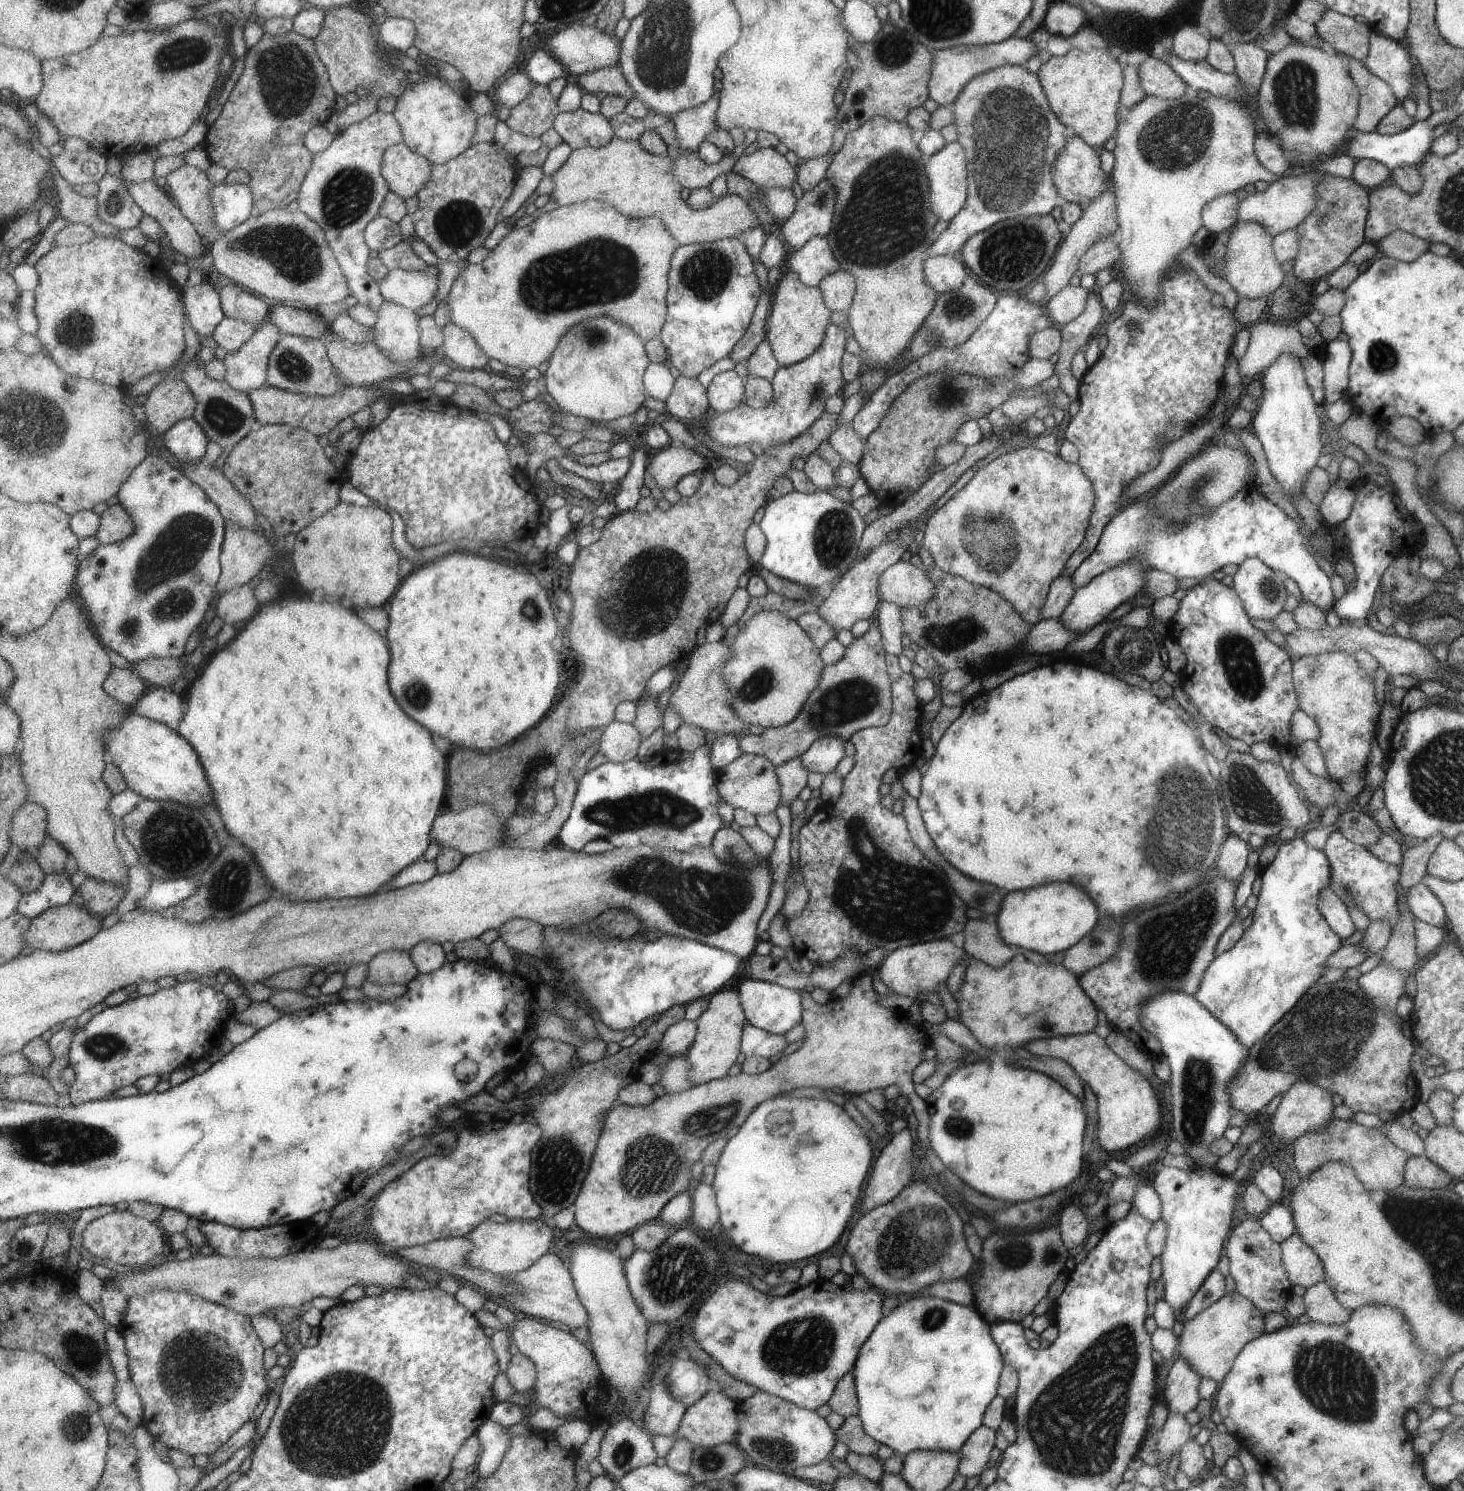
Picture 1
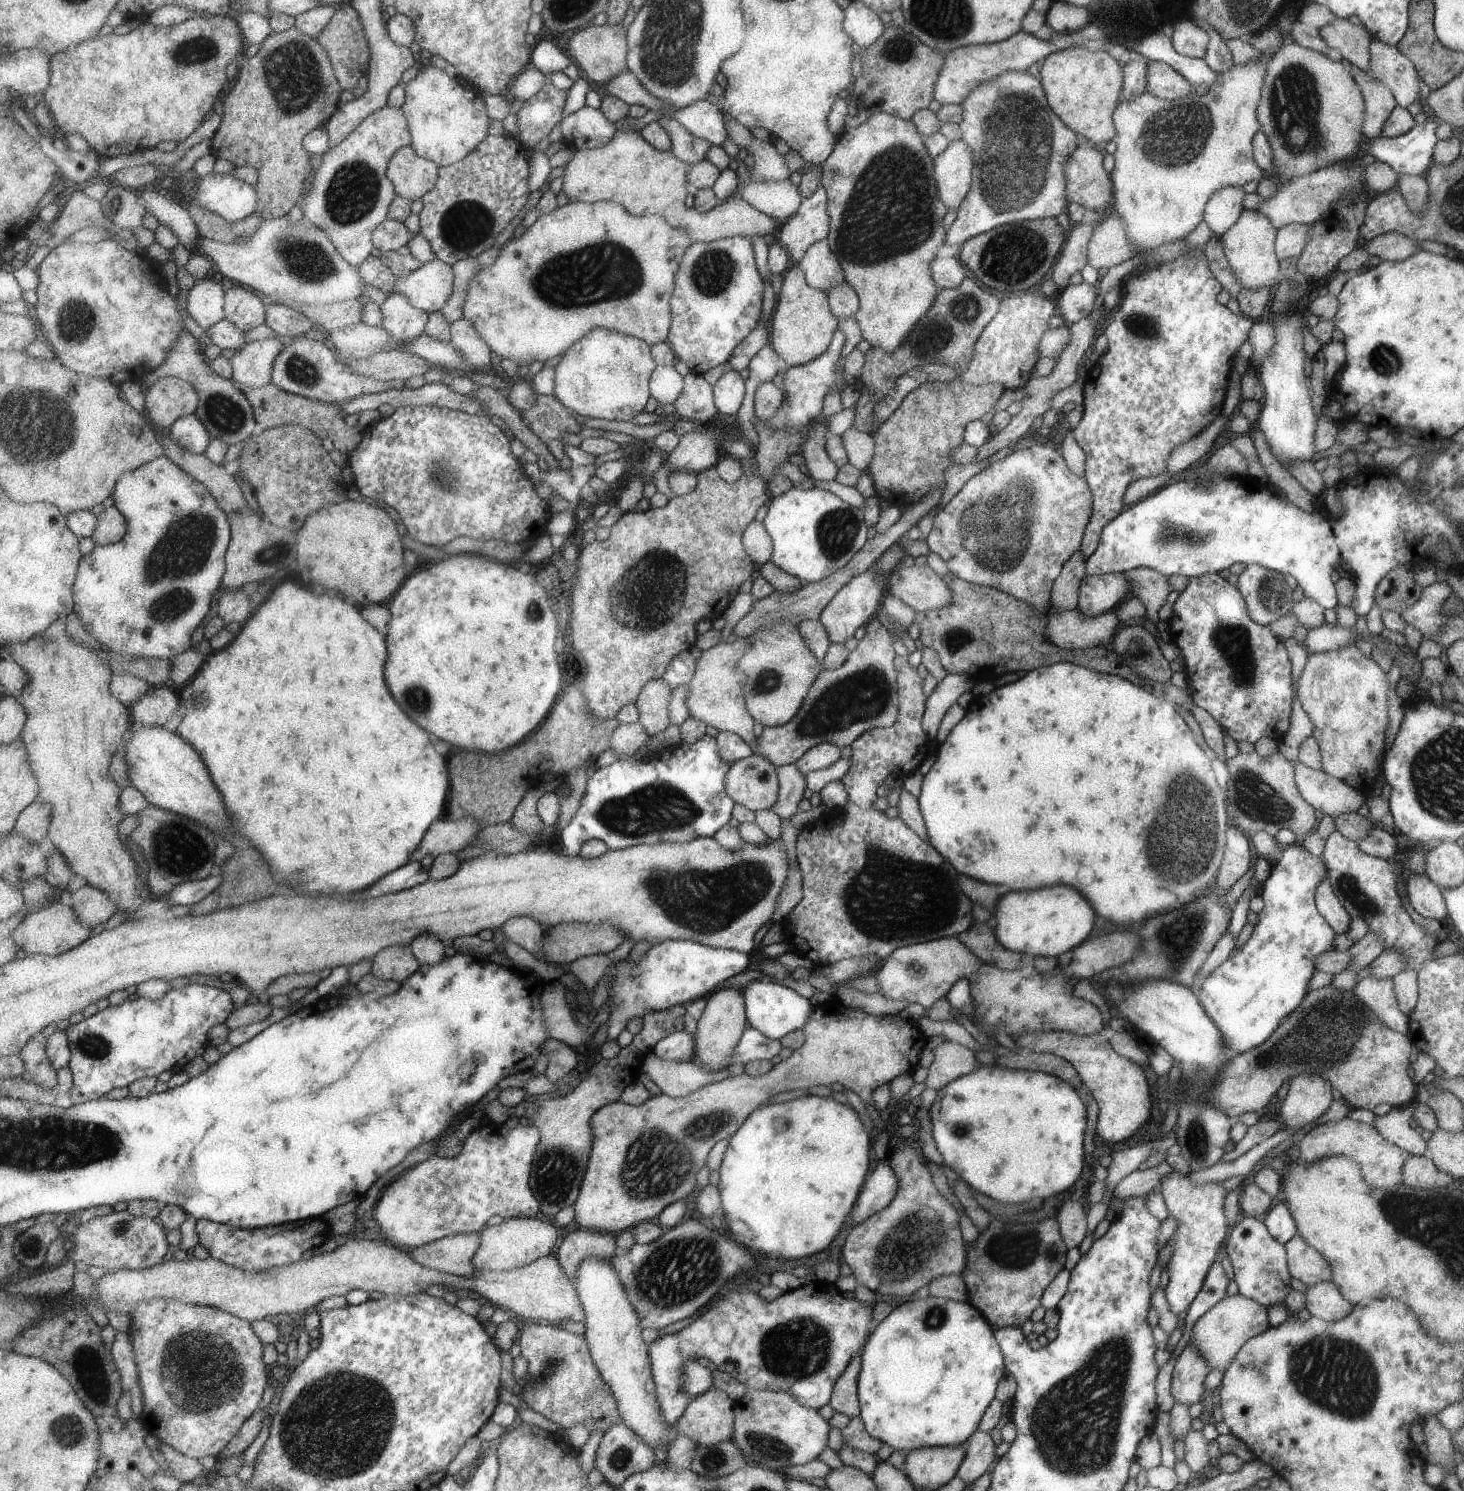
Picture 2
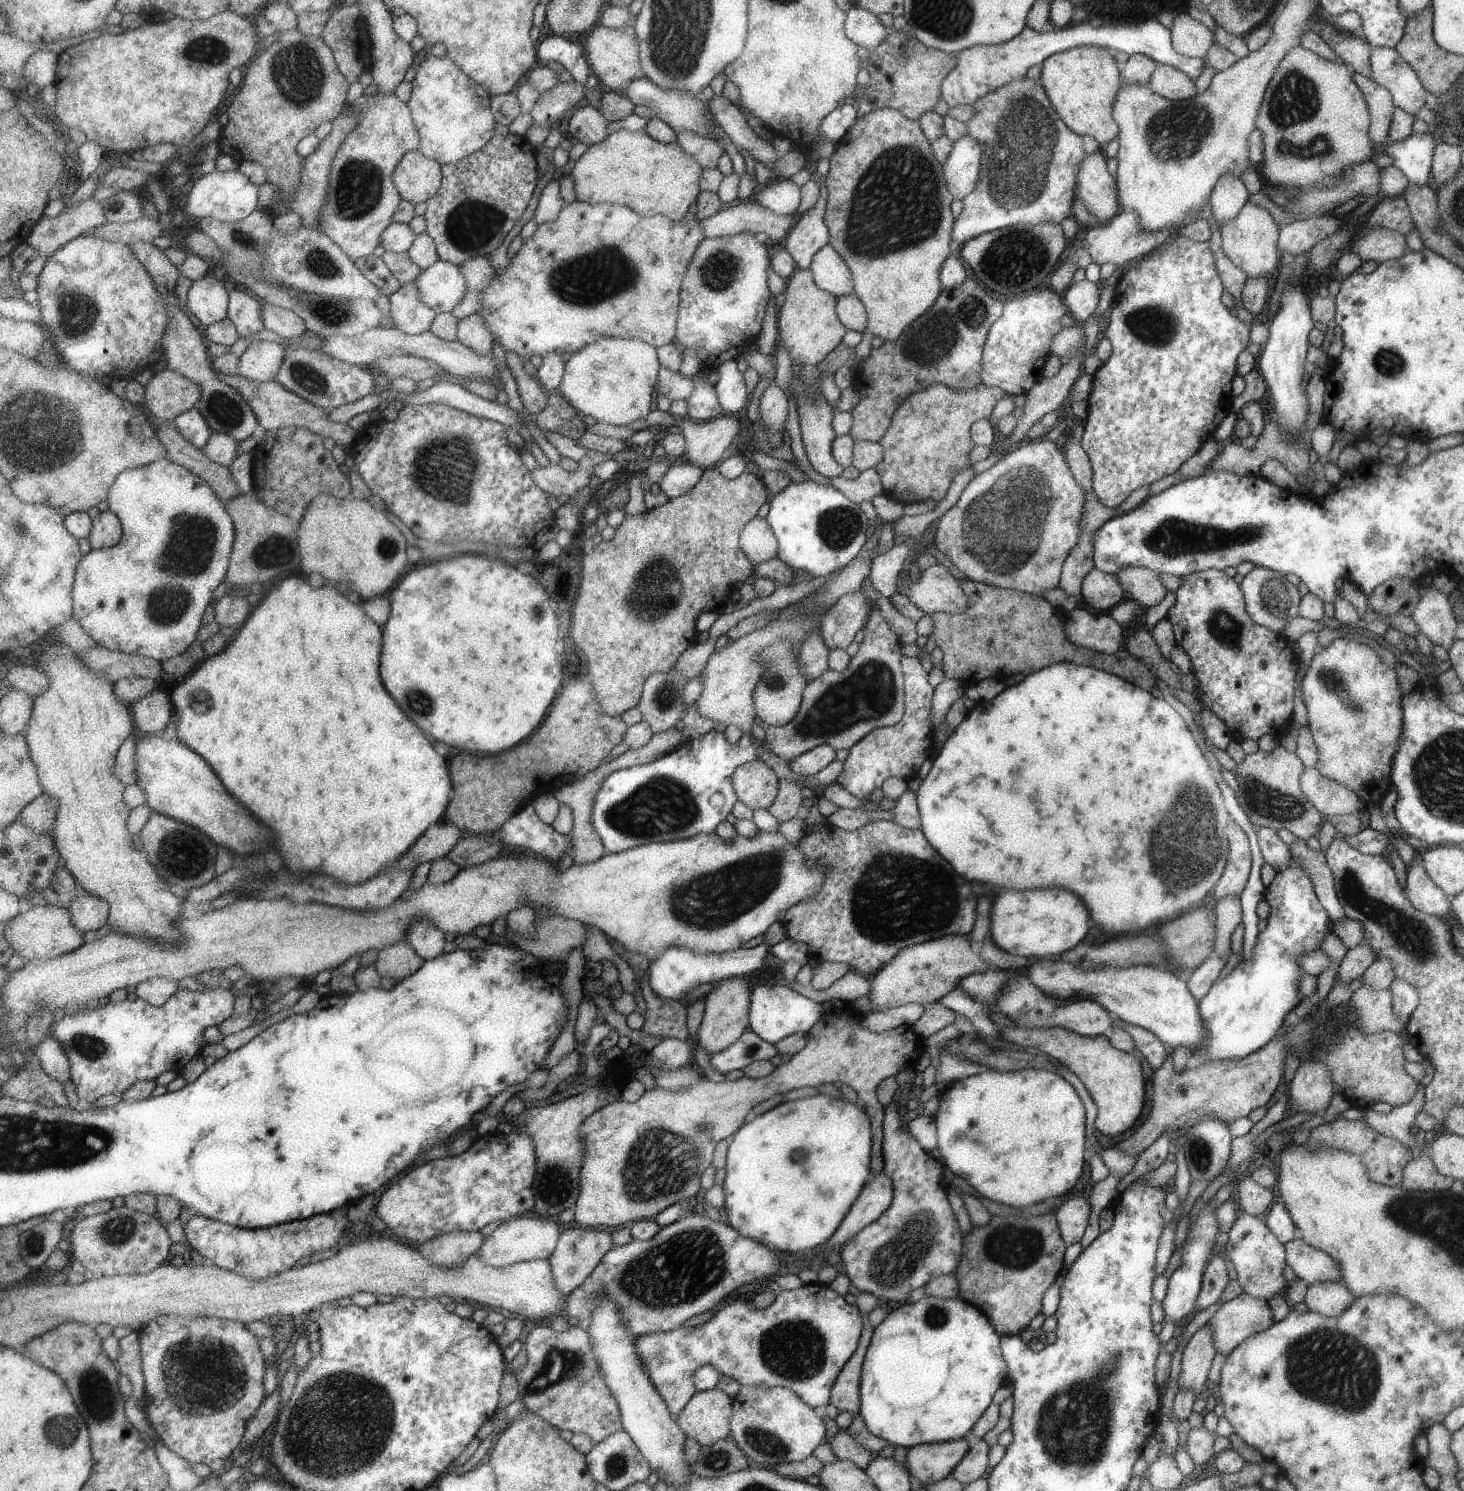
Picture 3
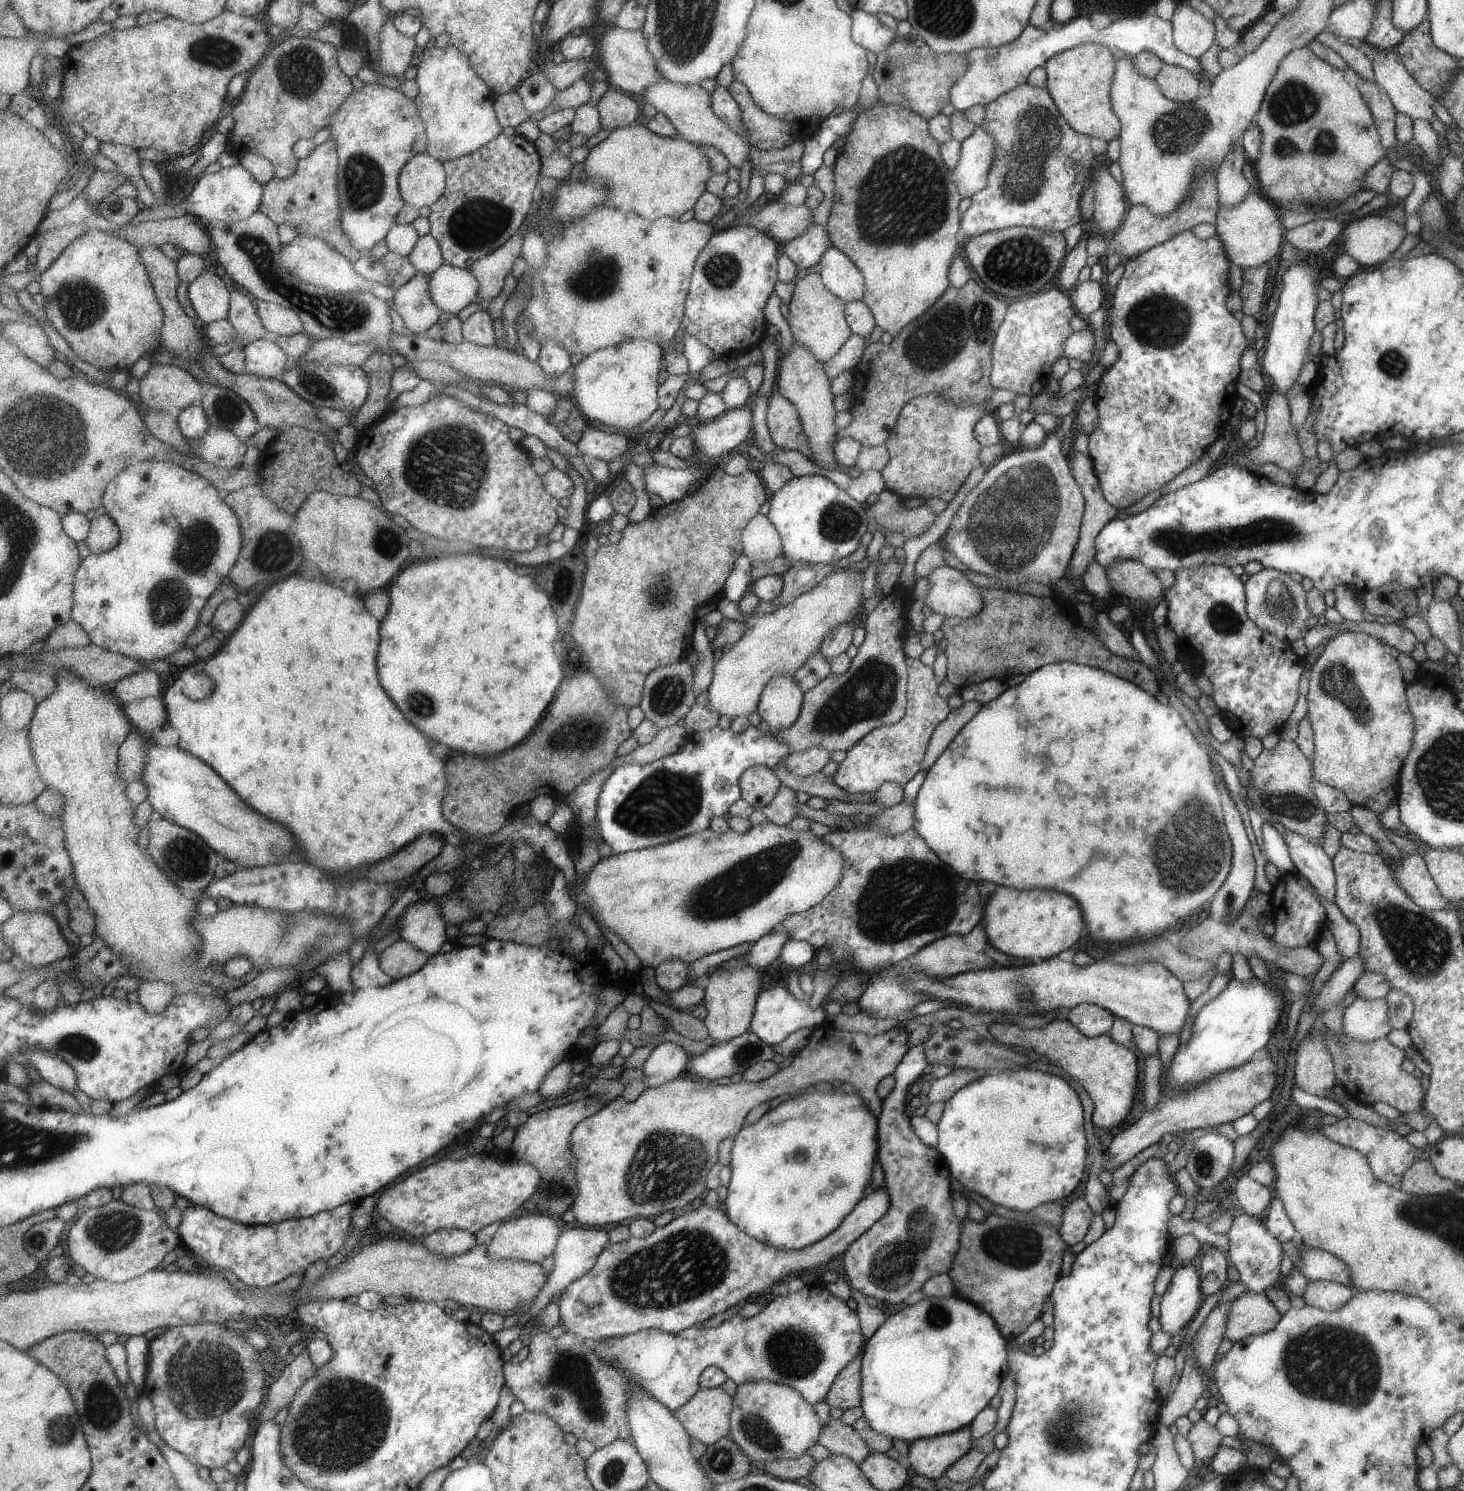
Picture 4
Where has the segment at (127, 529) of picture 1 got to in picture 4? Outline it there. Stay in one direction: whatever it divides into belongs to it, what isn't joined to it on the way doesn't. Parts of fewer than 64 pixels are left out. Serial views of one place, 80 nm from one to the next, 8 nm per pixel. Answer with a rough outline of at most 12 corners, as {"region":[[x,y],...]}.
{"region":[[107,512],[92,520],[87,546],[101,554],[119,546],[122,530]]}

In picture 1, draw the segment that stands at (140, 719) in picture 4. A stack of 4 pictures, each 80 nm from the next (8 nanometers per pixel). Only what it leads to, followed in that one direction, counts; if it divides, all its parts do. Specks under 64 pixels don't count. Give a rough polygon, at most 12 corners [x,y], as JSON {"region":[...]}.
{"region":[[153,687],[132,709],[171,726],[187,711],[183,696]]}

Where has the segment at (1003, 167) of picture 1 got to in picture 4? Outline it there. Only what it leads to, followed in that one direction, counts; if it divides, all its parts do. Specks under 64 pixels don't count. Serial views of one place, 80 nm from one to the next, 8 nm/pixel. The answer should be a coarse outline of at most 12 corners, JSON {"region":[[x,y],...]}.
{"region":[[1023,83],[983,106],[997,148],[957,234],[1062,233],[1089,138]]}

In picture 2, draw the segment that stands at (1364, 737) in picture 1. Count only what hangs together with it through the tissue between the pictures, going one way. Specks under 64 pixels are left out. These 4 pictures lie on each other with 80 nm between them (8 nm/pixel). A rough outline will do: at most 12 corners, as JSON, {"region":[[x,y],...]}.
{"region":[[1355,645],[1309,654],[1297,697],[1322,771],[1382,774],[1385,672]]}

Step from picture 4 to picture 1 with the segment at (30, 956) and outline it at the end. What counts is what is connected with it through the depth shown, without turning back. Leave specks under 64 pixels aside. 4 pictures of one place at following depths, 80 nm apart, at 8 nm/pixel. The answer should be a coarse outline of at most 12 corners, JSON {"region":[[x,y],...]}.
{"region":[[77,902],[31,919],[26,946],[58,953],[102,931],[102,919]]}

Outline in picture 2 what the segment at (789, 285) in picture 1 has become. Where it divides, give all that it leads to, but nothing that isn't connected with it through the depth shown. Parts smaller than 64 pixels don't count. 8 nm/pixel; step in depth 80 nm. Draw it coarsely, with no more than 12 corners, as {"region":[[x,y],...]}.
{"region":[[789,266],[769,343],[786,367],[817,359],[835,336],[827,292]]}

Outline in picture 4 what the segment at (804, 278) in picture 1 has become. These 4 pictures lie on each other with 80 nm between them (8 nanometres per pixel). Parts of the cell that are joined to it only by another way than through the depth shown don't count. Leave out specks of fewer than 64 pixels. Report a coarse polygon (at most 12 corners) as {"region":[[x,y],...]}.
{"region":[[835,247],[819,262],[824,287],[844,302],[864,298],[862,272]]}

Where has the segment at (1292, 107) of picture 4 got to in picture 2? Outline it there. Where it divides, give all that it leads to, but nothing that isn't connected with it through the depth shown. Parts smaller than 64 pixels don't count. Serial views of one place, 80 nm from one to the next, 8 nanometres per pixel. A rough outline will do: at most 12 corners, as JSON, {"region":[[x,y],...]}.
{"region":[[1291,41],[1257,117],[1288,180],[1352,159],[1364,100],[1341,61]]}

